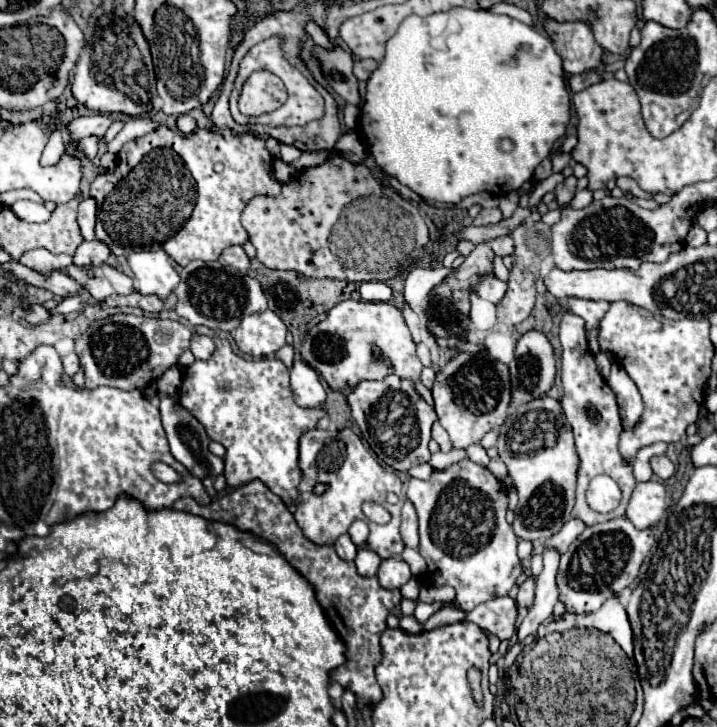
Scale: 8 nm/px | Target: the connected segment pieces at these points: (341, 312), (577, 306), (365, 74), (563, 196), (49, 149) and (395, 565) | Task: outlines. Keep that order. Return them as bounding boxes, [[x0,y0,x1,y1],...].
[[301,301,421,393],[553,299,609,329],[353,59,377,81],[555,175,577,207],[41,131,63,165],[377,557,411,589]]

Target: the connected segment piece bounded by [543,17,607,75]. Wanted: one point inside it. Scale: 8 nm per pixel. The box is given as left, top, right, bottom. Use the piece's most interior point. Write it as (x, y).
(573, 40)

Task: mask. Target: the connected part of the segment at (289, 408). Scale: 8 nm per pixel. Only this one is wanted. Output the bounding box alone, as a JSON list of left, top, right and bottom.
[179,339,325,505]

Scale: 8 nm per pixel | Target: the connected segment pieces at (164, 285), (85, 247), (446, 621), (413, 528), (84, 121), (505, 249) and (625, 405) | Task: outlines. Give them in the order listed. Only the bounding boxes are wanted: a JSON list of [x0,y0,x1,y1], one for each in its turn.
[[127,249,179,299],[73,239,111,265],[425,607,463,629],[401,501,419,549],[69,113,111,143],[489,235,513,257],[607,361,643,427]]

